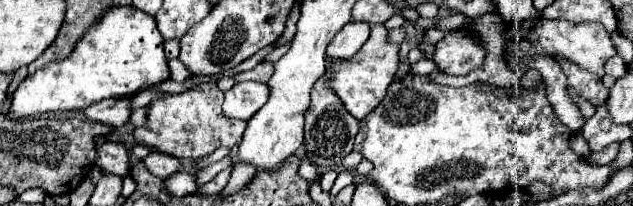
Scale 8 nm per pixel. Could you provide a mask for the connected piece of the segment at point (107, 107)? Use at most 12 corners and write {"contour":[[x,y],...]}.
{"contour":[[130,98],[102,100],[84,110],[92,122],[128,124]]}

